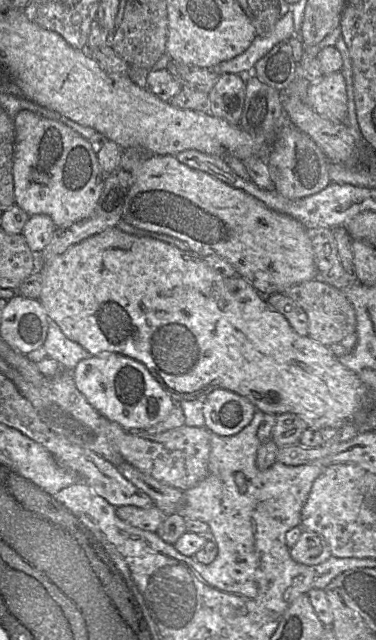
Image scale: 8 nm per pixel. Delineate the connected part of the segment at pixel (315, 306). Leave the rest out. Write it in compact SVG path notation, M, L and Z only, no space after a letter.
M311 280L287 288L282 294L294 300L308 316L308 337L326 347L339 344L345 337L355 334L355 311L340 289L328 283Z

